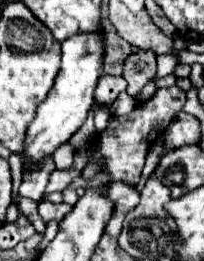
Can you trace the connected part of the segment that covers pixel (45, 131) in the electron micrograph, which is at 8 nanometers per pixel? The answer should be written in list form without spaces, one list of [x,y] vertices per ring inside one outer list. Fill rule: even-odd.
[[[104,32],[76,34],[74,38],[68,38],[66,42],[62,42],[62,68],[56,76],[52,90],[48,92],[46,100],[36,108],[36,114],[26,130],[22,170],[30,170],[30,172],[40,170],[42,162],[48,156],[52,156],[58,146],[66,144],[78,132],[78,128],[86,122],[88,110],[94,104],[94,90],[102,74],[104,50],[106,50]]]

